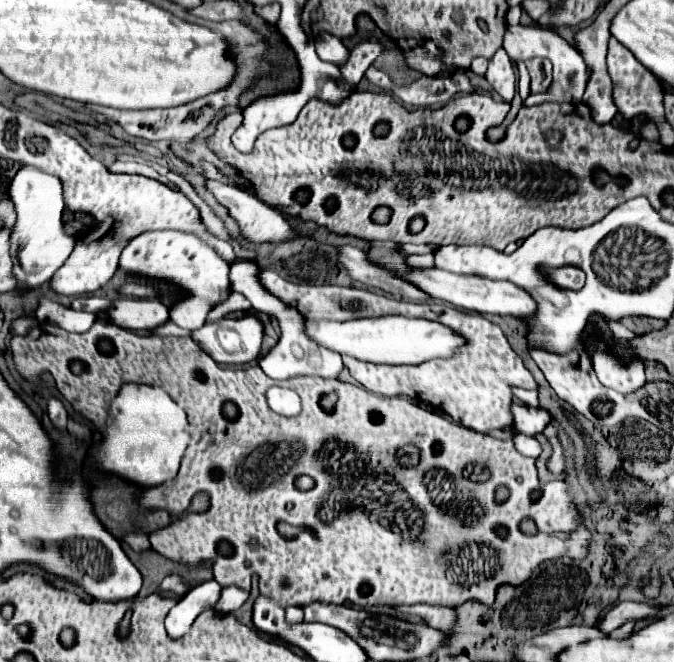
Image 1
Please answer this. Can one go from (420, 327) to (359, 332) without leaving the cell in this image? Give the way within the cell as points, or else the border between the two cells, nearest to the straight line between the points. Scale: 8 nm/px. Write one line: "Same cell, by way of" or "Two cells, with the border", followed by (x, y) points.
Same cell, by way of (389, 340)

